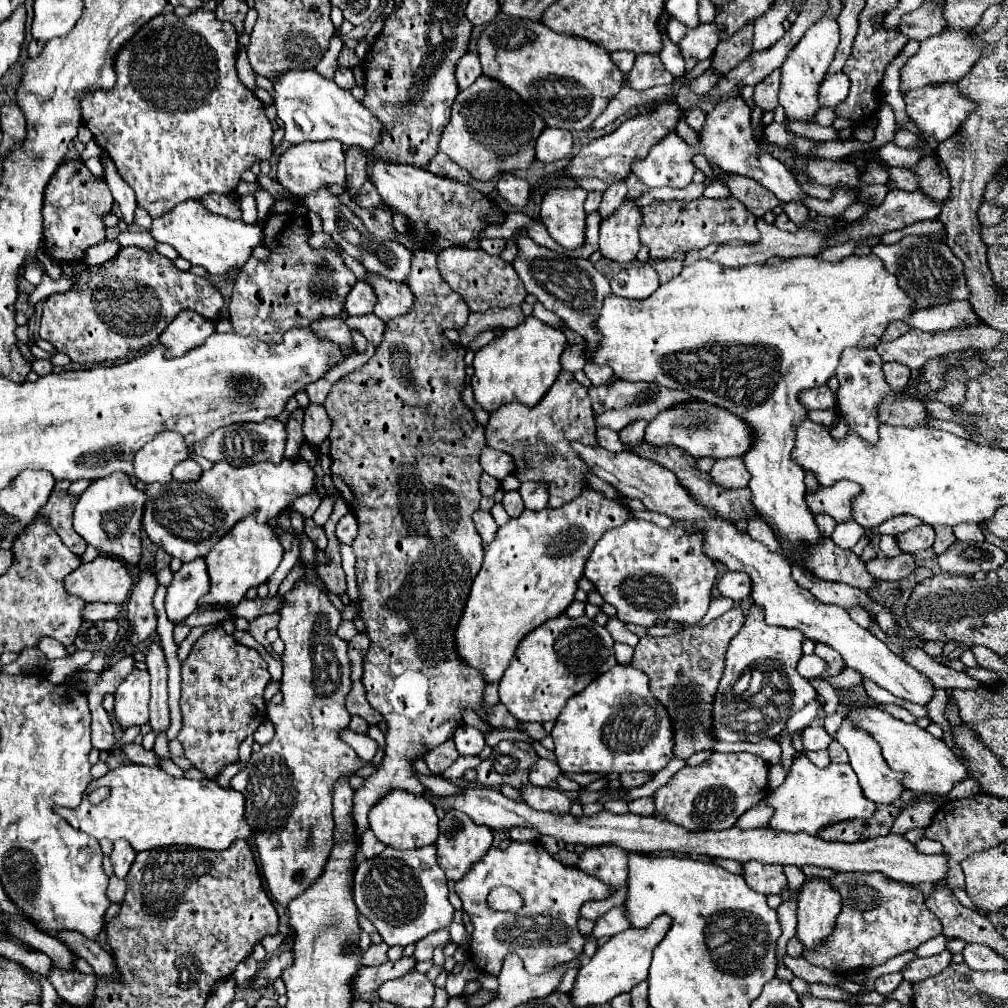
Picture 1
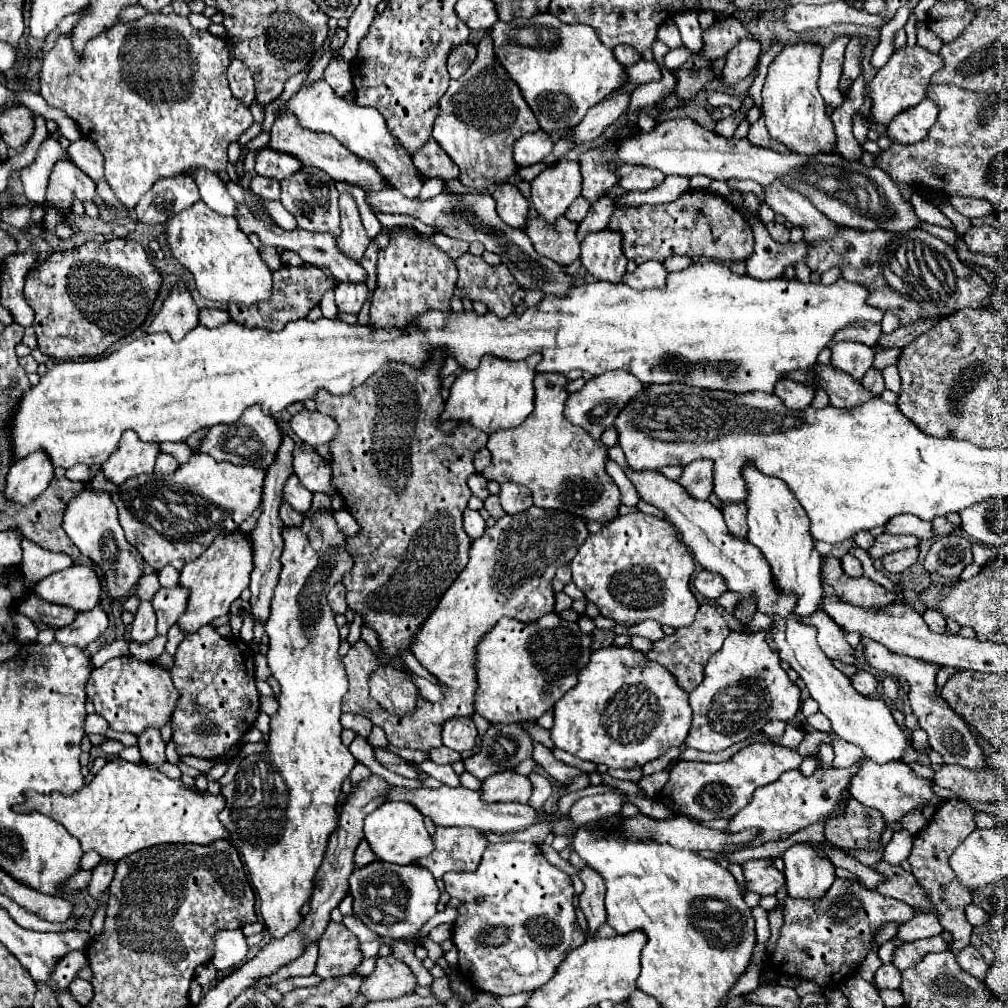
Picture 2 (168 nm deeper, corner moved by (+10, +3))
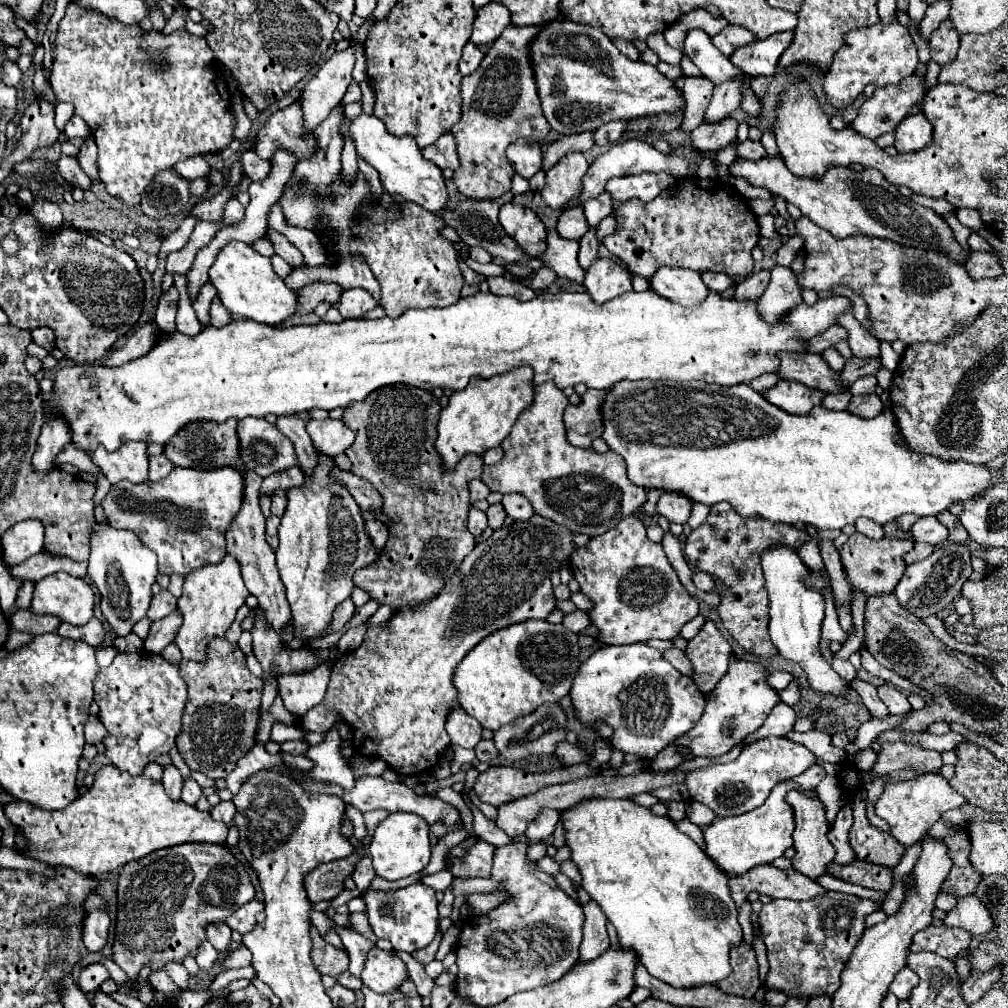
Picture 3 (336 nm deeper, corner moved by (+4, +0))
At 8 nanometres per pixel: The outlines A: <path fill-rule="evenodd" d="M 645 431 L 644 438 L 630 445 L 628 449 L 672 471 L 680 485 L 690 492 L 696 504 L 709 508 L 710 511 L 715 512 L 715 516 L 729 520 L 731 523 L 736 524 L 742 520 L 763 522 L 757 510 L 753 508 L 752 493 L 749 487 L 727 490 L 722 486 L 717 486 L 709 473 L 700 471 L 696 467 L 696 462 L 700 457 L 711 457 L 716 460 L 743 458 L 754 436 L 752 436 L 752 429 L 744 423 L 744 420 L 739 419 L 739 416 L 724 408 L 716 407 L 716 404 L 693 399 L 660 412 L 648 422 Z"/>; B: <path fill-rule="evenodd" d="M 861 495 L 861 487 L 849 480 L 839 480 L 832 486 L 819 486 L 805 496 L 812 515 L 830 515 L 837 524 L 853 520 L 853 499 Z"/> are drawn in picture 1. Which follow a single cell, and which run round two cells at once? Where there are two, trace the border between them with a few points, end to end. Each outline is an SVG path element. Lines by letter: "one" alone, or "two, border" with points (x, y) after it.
A: two, border (643, 438), (649, 445), (658, 448), (664, 445), (678, 446), (697, 458)
B: one

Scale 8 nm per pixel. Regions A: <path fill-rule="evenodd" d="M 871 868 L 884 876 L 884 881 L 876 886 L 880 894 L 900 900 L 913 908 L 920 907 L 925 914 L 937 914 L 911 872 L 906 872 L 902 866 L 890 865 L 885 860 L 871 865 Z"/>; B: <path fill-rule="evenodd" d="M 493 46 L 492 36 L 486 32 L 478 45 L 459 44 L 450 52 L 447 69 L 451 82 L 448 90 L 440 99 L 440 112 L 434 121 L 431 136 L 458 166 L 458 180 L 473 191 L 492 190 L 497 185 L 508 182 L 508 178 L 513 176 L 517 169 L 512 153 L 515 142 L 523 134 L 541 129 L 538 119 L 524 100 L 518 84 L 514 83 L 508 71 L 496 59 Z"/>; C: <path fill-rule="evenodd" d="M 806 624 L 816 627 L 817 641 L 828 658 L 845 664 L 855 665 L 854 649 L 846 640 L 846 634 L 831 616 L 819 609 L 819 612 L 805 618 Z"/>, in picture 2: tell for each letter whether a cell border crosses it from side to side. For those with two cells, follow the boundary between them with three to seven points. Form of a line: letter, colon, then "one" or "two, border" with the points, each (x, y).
A: one
B: two, border (476, 46), (475, 57), (469, 66), (461, 75), (451, 79)
C: one

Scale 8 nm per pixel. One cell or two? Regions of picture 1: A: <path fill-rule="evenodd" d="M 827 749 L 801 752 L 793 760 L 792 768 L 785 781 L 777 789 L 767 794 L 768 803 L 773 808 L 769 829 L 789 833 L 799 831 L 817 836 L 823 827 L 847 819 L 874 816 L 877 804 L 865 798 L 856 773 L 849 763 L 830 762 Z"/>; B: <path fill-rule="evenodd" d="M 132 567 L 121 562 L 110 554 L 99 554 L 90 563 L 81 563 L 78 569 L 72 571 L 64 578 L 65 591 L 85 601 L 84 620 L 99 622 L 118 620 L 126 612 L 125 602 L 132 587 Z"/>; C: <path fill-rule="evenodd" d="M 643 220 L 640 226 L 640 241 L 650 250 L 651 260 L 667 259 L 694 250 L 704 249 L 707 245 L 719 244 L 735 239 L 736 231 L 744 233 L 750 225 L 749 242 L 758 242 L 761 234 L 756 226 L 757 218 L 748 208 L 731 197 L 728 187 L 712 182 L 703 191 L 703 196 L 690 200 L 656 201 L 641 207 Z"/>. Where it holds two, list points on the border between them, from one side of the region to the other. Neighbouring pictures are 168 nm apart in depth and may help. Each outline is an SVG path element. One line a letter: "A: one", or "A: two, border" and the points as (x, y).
A: two, border (805, 752), (820, 767), (826, 766), (831, 762)
B: two, border (87, 603), (108, 601), (124, 604)
C: two, border (703, 196), (711, 198), (730, 196)

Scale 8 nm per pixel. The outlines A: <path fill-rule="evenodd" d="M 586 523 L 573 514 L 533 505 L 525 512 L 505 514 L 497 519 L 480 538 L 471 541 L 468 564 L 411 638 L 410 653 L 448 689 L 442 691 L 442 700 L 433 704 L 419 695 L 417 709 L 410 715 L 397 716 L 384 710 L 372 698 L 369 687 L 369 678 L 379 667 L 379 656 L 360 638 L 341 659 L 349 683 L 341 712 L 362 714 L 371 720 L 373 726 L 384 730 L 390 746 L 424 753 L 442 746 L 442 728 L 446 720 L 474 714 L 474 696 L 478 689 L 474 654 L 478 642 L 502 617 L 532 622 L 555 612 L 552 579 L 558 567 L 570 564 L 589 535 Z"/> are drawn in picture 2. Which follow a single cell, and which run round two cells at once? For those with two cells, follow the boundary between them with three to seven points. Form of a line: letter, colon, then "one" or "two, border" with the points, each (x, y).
A: one

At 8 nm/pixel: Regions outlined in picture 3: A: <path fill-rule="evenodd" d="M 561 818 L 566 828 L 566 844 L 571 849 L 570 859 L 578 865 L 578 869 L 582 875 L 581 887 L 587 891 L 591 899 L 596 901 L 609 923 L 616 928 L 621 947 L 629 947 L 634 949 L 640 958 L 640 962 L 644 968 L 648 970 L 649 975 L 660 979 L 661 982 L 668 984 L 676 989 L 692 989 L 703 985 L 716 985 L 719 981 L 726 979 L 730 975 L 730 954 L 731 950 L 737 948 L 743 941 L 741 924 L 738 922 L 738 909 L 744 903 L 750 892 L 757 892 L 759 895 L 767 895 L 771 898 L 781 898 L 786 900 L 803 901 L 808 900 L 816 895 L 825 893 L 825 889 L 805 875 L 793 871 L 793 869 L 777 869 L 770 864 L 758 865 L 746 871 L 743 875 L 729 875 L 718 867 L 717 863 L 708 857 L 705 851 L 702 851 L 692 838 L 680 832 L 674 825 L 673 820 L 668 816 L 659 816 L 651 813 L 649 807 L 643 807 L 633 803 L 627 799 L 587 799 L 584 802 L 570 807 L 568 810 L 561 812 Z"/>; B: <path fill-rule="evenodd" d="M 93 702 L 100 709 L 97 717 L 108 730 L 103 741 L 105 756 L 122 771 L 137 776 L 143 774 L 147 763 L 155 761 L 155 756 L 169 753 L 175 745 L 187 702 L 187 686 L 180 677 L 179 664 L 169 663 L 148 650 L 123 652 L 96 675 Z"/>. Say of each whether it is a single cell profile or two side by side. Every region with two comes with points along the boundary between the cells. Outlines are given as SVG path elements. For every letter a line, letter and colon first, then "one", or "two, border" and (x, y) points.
A: two, border (730, 875), (728, 877), (728, 888), (731, 898), (738, 906)
B: one

